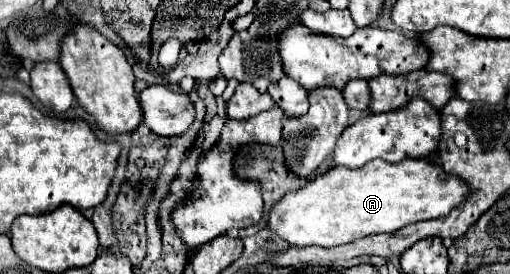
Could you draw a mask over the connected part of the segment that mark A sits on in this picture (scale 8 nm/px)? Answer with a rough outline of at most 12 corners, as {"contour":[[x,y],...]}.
{"contour":[[427,159],[337,165],[269,229],[339,247],[447,215],[467,185]]}

